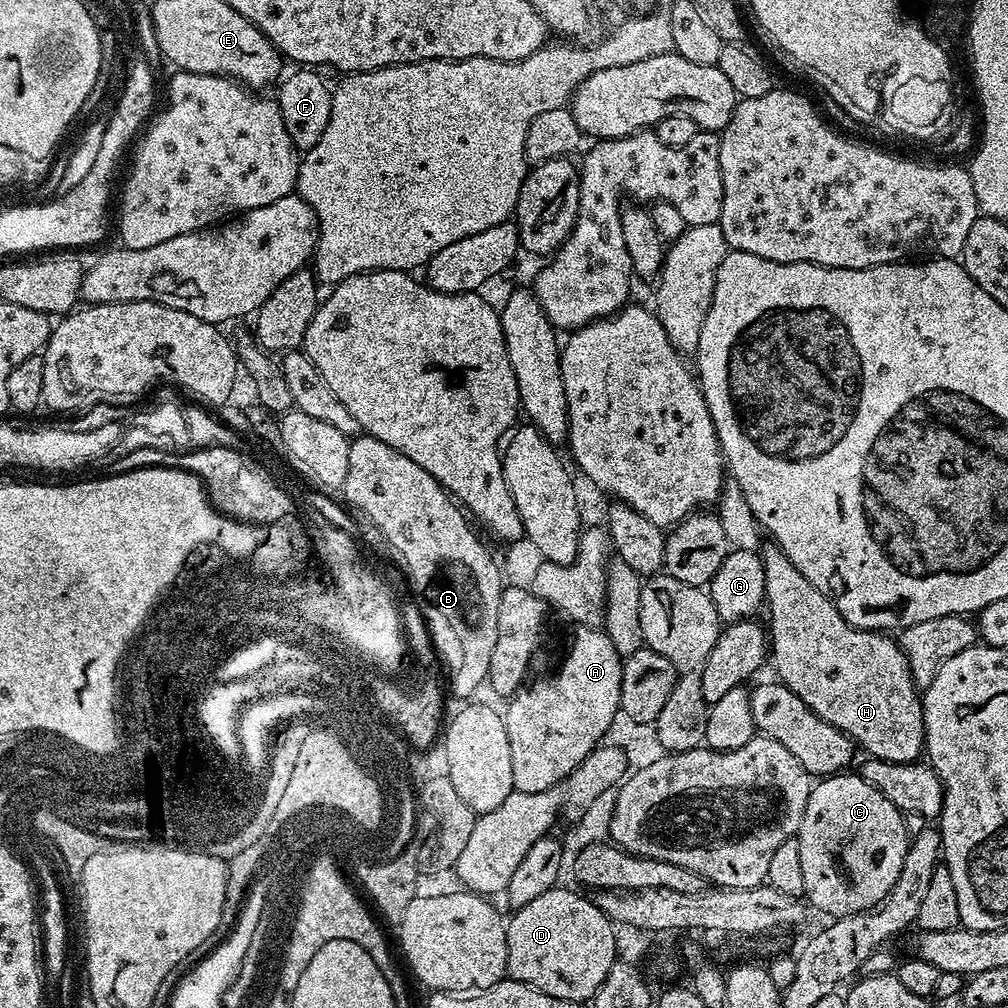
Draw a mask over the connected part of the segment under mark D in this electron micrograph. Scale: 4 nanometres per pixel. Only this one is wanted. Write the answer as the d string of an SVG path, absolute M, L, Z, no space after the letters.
M553 886L535 897L519 905L506 920L506 946L508 947L507 975L511 979L528 984L540 992L550 994L563 1000L588 1002L601 986L603 979L618 960L616 950L617 929L613 921L599 907L595 899L587 900L568 888Z

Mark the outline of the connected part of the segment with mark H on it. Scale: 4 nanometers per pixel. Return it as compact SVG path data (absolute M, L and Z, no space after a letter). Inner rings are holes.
M768 542L765 548L759 549L760 560L764 563L764 598L766 601L766 609L768 608L768 616L772 619L772 664L776 667L779 683L788 685L791 692L798 694L803 701L806 701L818 715L829 721L836 728L852 737L857 745L860 744L869 752L869 757L875 758L880 762L890 764L910 764L921 759L922 753L925 751L924 746L924 705L921 697L918 695L917 681L913 680L910 675L910 667L908 657L901 650L899 643L895 639L891 640L888 636L883 636L880 632L863 632L860 628L855 628L852 624L847 624L845 613L839 612L836 605L819 592L810 581L805 578L794 566L794 562L790 562L790 558L786 558L786 554L775 543Z

